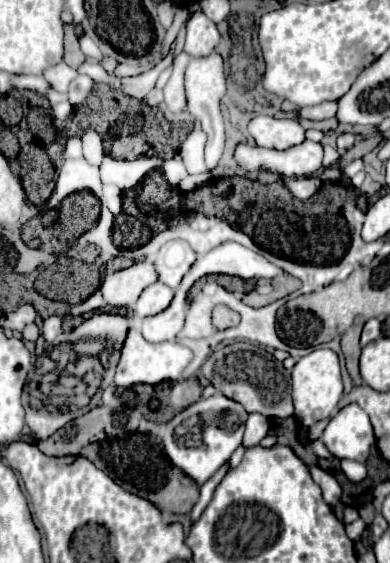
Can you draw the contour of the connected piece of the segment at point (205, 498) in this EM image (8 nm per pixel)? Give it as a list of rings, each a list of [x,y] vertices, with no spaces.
[[[223,465],[203,487],[201,487],[201,497],[199,497],[199,501],[195,503],[195,507],[193,507],[193,511],[191,511],[191,523],[195,523],[199,517],[201,517],[201,513],[205,511],[205,507],[209,505],[209,501],[211,501],[211,497],[213,497],[213,491],[215,491],[215,487],[221,483],[221,479],[225,477],[225,473],[227,473],[227,465]]]

